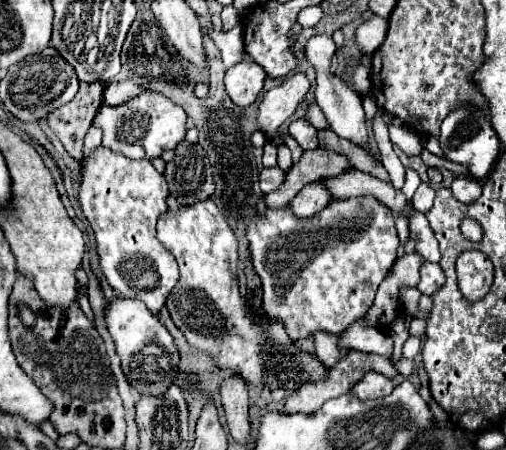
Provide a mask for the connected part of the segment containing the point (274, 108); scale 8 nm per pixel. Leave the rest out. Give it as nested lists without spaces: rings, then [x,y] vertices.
[[[292,73],[282,81],[282,85],[266,91],[260,103],[258,129],[264,131],[264,135],[276,135],[280,125],[306,99],[308,91],[310,91],[310,81],[304,73]]]

